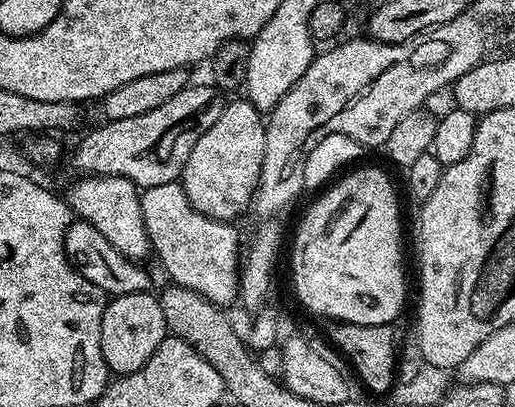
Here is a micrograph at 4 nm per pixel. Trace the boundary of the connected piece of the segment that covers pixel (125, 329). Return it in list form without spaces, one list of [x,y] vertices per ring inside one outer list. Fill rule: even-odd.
[[[154,293],[116,294],[101,316],[101,356],[105,356],[105,364],[112,375],[132,374],[157,352],[168,334],[161,304]]]

